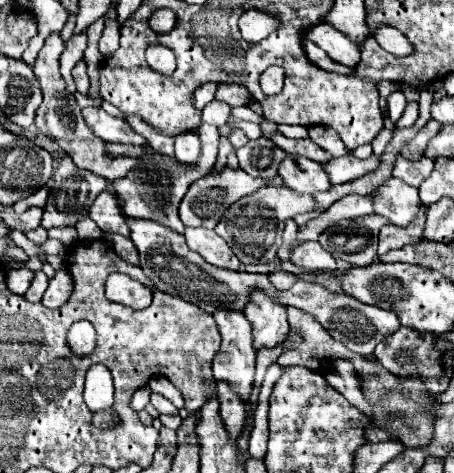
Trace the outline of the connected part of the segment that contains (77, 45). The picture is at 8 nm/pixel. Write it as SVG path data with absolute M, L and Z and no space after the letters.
M86 32L80 36L72 36L66 42L66 48L60 56L60 70L62 70L62 76L66 80L67 90L72 93L76 91L74 78L72 78L72 68L84 58L84 50L86 50Z

